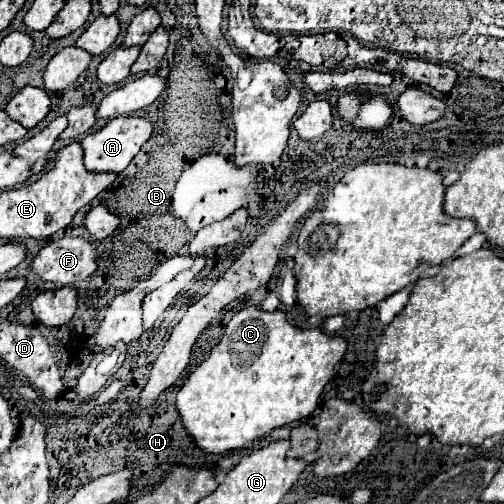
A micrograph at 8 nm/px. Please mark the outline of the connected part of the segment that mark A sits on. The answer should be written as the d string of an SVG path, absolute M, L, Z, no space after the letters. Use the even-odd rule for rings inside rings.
M117 117L117 119L111 119L99 131L89 133L79 141L81 147L83 147L83 161L85 161L87 171L121 173L131 163L131 159L137 155L141 145L151 137L151 133L153 133L153 127L151 127L151 123L147 119L141 119L141 117Z

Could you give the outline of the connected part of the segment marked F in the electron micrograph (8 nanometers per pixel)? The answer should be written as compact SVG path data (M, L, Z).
M63 237L45 245L29 263L29 269L43 281L59 287L87 279L97 269L97 251L83 237Z

